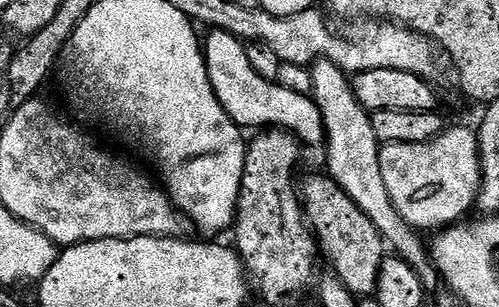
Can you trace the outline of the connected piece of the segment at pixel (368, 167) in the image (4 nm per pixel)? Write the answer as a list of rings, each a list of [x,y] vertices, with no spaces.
[[[317,60],[311,65],[310,74],[311,96],[322,114],[324,123],[326,149],[328,148],[327,175],[352,199],[354,206],[358,206],[358,210],[362,210],[362,214],[366,214],[366,218],[374,222],[385,245],[416,271],[425,289],[432,290],[435,284],[441,283],[441,278],[436,271],[436,265],[432,262],[429,245],[426,240],[424,244],[423,238],[420,237],[423,235],[408,224],[402,218],[402,214],[398,214],[390,198],[390,190],[386,190],[380,165],[382,145],[374,134],[370,113],[360,105],[353,93],[349,75],[329,60]]]

